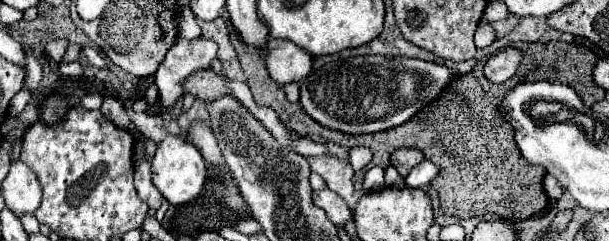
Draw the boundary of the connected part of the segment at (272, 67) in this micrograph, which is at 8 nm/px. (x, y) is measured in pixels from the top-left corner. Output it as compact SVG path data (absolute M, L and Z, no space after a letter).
M268 40L266 68L280 86L288 82L302 82L312 70L312 56L288 40Z

